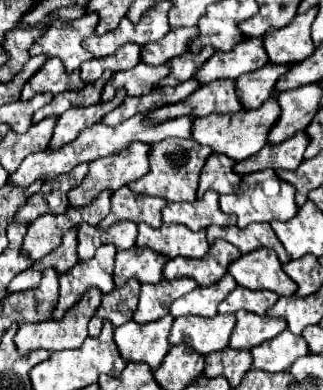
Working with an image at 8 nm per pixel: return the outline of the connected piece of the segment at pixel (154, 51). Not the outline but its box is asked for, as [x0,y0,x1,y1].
[142,26,198,66]

